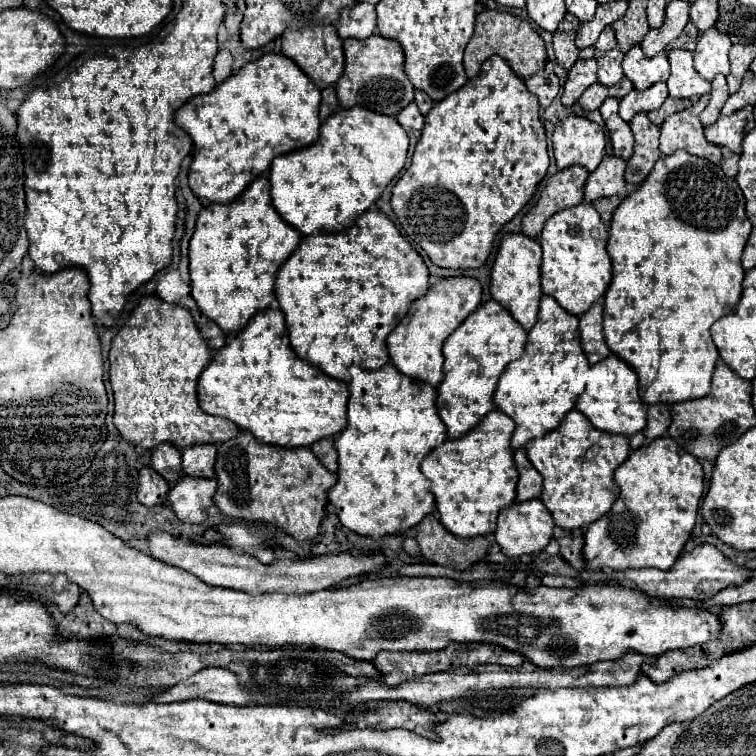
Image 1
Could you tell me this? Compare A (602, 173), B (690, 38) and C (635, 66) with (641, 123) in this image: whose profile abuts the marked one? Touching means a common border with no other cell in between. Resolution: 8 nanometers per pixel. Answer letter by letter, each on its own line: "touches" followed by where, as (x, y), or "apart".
A: touches (624, 172)
B: apart
C: apart

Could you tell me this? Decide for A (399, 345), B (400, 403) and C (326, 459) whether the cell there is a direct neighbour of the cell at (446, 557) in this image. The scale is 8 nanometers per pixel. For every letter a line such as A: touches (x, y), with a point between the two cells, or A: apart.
A: apart
B: touches (422, 518)
C: apart

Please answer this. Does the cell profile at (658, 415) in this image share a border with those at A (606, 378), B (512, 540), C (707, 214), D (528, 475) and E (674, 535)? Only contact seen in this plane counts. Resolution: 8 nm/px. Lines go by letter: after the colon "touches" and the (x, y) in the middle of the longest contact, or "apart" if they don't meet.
A: touches (646, 417)
B: apart
C: touches (659, 402)
D: apart
E: touches (656, 438)

